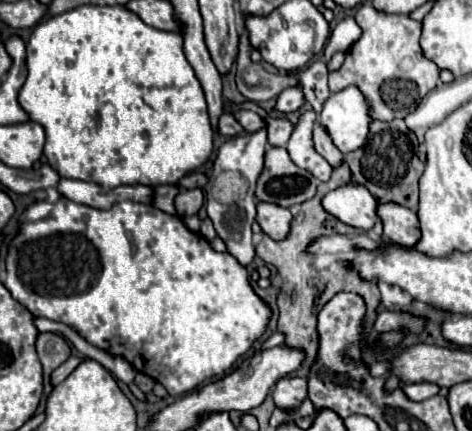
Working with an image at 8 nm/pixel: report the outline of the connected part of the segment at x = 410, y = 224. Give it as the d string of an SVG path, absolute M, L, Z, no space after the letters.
M382 204L378 206L378 216L384 222L384 236L400 246L414 246L420 240L420 226L416 212L398 206Z

